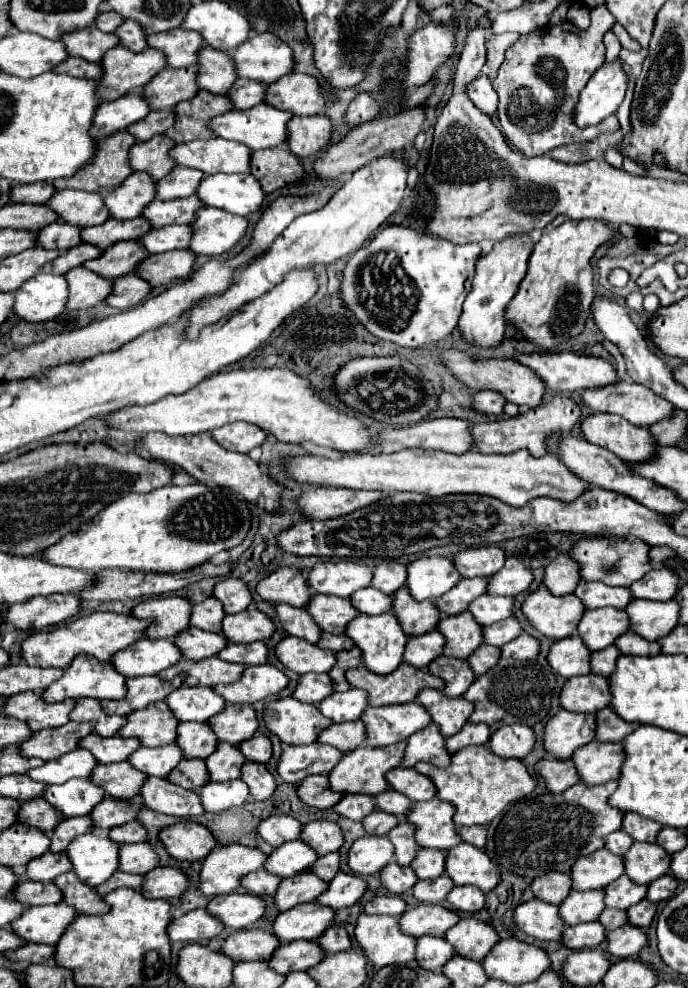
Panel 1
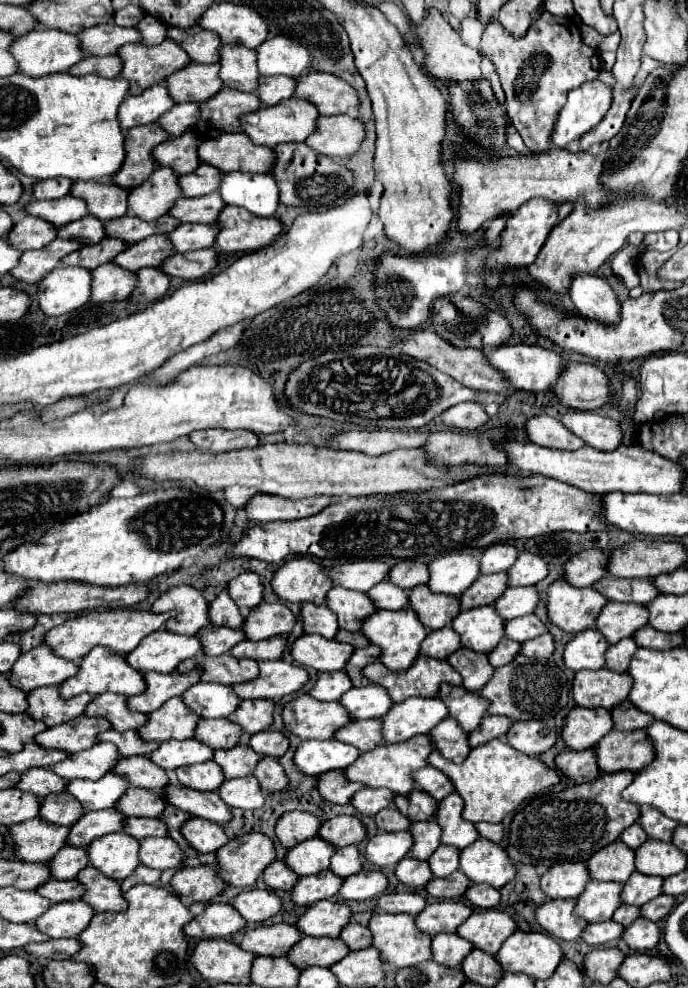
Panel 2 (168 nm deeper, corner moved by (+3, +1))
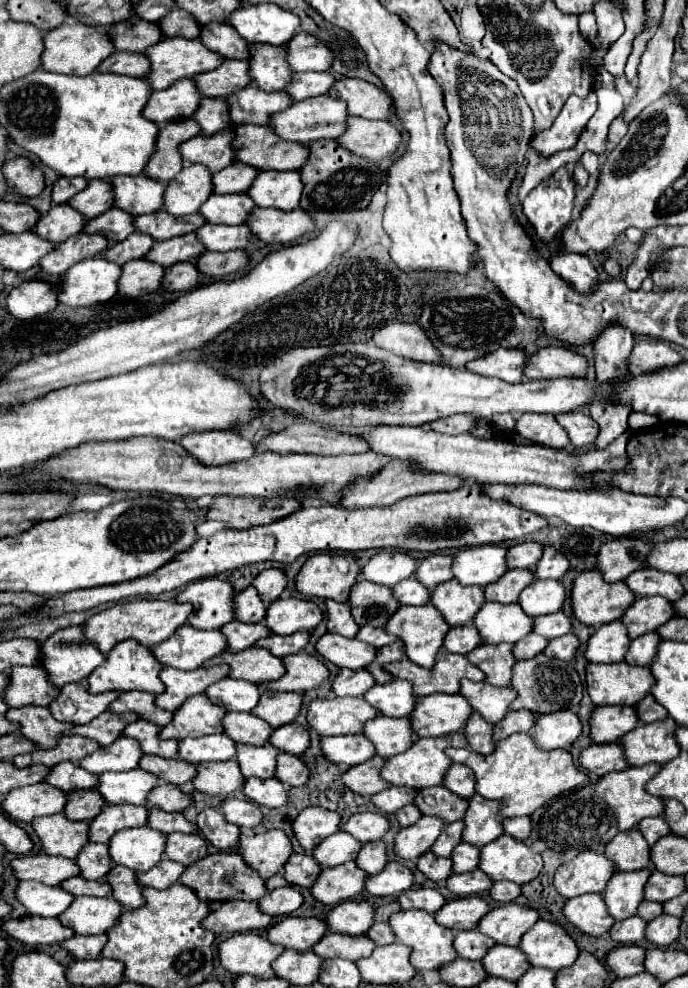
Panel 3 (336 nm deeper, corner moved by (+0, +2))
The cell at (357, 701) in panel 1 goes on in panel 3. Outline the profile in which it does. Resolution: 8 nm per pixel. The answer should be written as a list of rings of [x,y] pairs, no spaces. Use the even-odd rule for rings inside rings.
[[[394,679],[386,685],[372,687],[372,691],[364,695],[364,699],[374,707],[380,707],[384,715],[392,717],[408,717],[418,701],[418,697],[412,691],[412,683],[404,679]]]

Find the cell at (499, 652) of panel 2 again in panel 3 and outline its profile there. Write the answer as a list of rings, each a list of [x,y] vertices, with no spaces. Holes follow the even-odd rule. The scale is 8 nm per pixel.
[[[532,633],[524,639],[520,639],[514,645],[516,647],[516,659],[530,659],[530,657],[540,655],[546,649],[546,643],[550,643],[550,641],[544,639],[542,635],[538,635],[538,633]]]

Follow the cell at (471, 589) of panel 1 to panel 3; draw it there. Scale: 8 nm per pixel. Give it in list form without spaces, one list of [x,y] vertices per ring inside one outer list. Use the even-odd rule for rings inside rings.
[[[510,569],[504,579],[490,583],[486,587],[486,599],[498,601],[498,603],[516,603],[520,597],[520,591],[526,589],[534,581],[532,569]]]

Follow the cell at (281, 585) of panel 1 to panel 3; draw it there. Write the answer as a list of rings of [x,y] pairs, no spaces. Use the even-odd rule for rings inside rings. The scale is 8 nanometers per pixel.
[[[316,553],[312,555],[296,577],[298,591],[318,591],[316,593],[302,593],[308,597],[324,597],[334,601],[348,601],[350,589],[360,575],[358,559],[352,555],[340,553]]]

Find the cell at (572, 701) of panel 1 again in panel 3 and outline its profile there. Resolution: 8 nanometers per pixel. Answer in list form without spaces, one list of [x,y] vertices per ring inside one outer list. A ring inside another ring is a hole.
[[[590,663],[586,689],[596,706],[636,705],[656,683],[650,667],[628,663]]]

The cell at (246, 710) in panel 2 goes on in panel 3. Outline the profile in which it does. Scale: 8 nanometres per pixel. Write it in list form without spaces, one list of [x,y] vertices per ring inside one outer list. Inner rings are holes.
[[[266,691],[262,693],[260,703],[252,709],[252,713],[276,729],[292,723],[298,717],[300,707],[302,707],[302,693]]]

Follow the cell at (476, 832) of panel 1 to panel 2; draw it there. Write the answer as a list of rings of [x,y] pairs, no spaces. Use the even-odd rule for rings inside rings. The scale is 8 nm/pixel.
[[[479,822],[475,828],[477,828],[477,832],[479,832],[481,838],[487,838],[487,840],[491,840],[491,842],[501,842],[501,840],[503,840],[503,834],[505,834],[505,830],[503,830],[501,824]]]

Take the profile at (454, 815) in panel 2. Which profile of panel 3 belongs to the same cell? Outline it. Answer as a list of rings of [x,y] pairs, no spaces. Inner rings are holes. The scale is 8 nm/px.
[[[474,795],[470,799],[468,815],[464,817],[466,829],[462,833],[462,839],[476,847],[484,847],[490,841],[498,839],[504,833],[504,817],[500,815],[502,807],[504,801],[488,801],[482,795]]]

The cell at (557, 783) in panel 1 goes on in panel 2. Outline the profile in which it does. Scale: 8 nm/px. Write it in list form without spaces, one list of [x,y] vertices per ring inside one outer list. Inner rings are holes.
[[[593,748],[591,750],[581,750],[581,752],[563,750],[555,758],[555,766],[557,766],[559,772],[563,772],[575,784],[589,782],[589,780],[593,780],[599,774]]]

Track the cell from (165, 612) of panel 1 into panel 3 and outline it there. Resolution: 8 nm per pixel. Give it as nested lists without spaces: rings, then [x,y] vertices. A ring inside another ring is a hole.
[[[200,579],[190,583],[180,595],[180,603],[192,603],[196,611],[188,617],[188,623],[196,629],[220,629],[236,619],[234,615],[236,589],[228,581]]]

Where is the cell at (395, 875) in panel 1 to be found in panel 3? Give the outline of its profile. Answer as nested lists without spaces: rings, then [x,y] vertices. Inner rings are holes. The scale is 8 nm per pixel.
[[[432,851],[424,853],[418,859],[418,869],[432,881],[442,881],[448,879],[452,875],[452,859],[444,859],[444,857],[436,857],[432,855]]]

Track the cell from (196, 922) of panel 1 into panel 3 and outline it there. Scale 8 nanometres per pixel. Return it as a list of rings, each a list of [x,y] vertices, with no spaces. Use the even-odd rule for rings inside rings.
[[[226,901],[204,919],[204,927],[216,935],[232,935],[270,927],[272,917],[258,909],[256,901]]]

